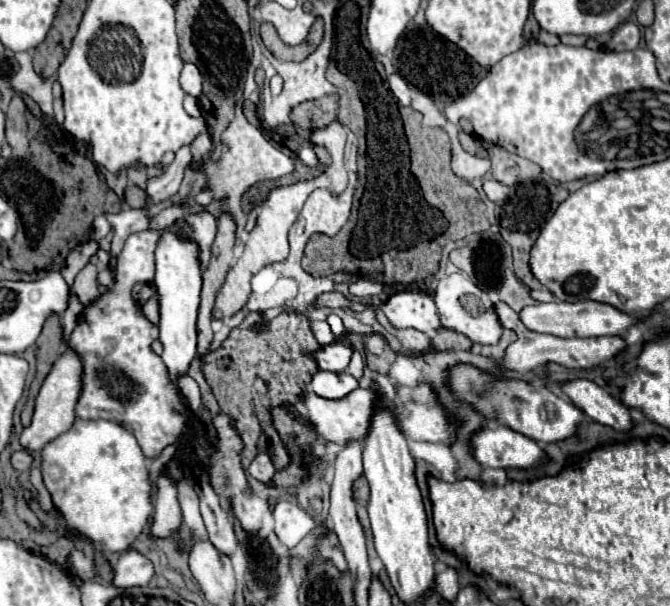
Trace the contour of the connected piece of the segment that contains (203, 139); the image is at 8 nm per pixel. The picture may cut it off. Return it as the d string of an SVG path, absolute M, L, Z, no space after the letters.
M208 133L198 135L196 141L192 143L192 155L194 155L192 167L194 167L194 169L200 169L200 167L202 167L200 161L210 153L210 149L212 149L212 139L210 139L210 135L208 135Z

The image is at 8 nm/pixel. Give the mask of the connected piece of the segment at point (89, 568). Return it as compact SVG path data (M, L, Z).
M76 549L68 555L68 561L72 565L72 569L78 573L78 577L82 579L96 579L96 565L94 565L94 557L86 555L84 551Z

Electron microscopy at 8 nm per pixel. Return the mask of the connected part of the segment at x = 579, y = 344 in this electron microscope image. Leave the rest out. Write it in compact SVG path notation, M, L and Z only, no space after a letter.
M496 303L496 311L502 317L502 325L510 327L510 329L520 329L518 339L506 347L504 357L498 361L498 369L502 371L532 371L544 363L560 363L564 367L570 369L594 369L604 361L614 359L620 351L626 349L626 341L618 335L604 335L604 337L588 337L588 339L562 339L562 337L554 337L554 335L546 335L546 333L532 333L530 329L526 329L518 317L518 313L506 305L506 303Z

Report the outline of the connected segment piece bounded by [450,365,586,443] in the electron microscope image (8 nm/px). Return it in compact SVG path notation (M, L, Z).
M458 365L450 371L450 389L464 401L472 403L480 413L484 413L490 419L496 419L498 423L508 425L510 429L538 441L538 443L556 443L564 441L576 435L580 425L584 423L586 415L576 405L560 399L550 389L536 391L532 385L512 379L502 381L494 379L492 375L472 367L472 365Z

